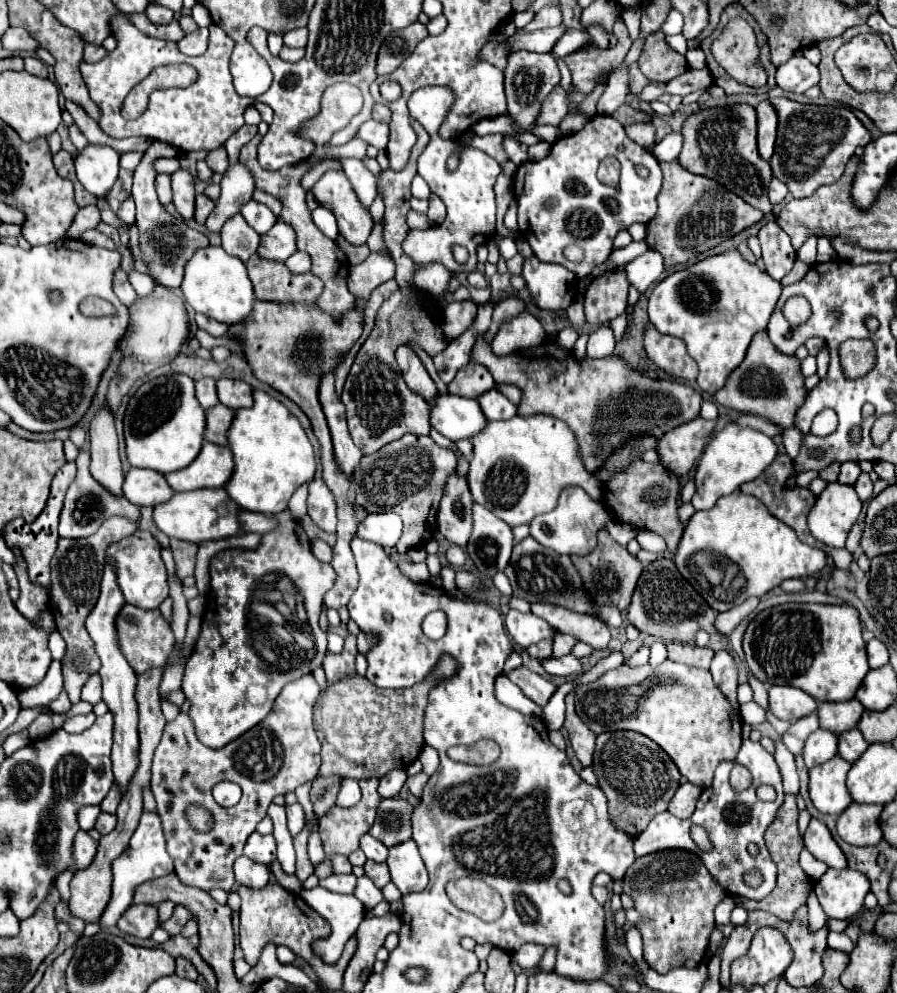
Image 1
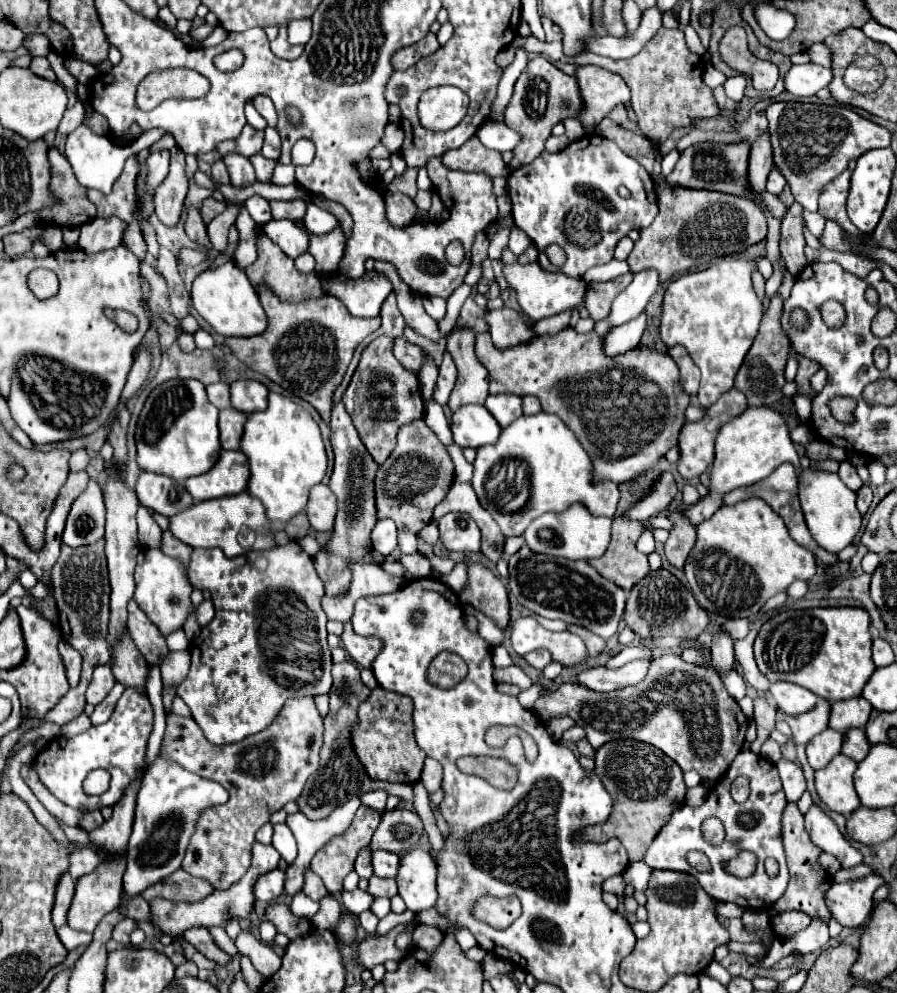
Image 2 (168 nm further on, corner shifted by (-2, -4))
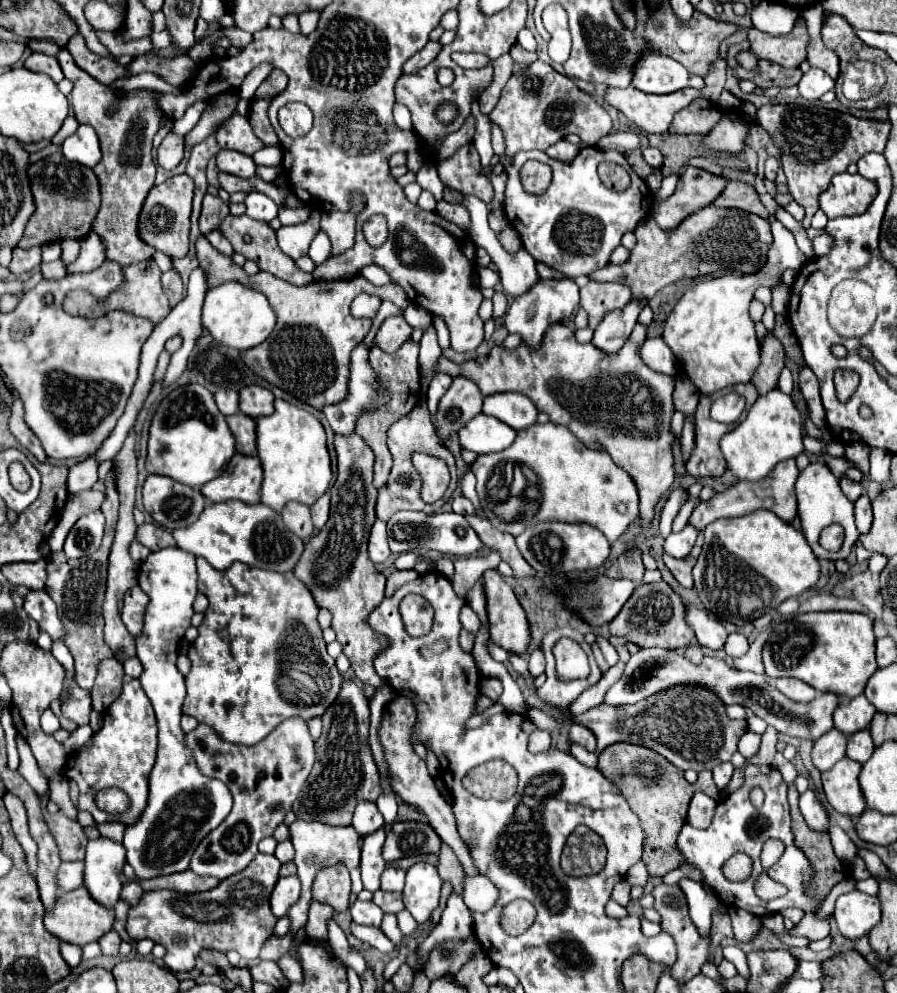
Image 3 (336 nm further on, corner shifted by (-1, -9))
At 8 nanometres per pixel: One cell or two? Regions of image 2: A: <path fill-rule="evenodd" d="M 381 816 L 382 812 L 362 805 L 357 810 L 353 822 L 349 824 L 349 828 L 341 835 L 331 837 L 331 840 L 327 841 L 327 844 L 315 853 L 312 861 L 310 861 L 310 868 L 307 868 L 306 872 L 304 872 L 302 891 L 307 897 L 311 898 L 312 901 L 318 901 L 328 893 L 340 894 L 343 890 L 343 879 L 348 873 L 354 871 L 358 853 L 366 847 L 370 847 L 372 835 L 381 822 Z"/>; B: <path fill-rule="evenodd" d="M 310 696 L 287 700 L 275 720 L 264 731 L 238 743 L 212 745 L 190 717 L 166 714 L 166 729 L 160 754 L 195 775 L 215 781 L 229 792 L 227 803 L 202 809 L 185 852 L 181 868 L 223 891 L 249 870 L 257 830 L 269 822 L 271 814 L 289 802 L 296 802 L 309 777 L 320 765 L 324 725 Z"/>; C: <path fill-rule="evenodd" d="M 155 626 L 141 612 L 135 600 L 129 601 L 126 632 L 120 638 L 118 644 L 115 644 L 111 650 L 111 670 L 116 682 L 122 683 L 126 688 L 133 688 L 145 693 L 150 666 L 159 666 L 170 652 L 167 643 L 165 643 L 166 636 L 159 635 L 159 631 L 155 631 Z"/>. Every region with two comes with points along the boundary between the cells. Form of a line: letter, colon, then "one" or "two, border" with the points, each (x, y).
A: two, border (309, 868), (319, 877), (328, 892)
B: one
C: two, border (127, 631), (129, 638), (149, 666)

